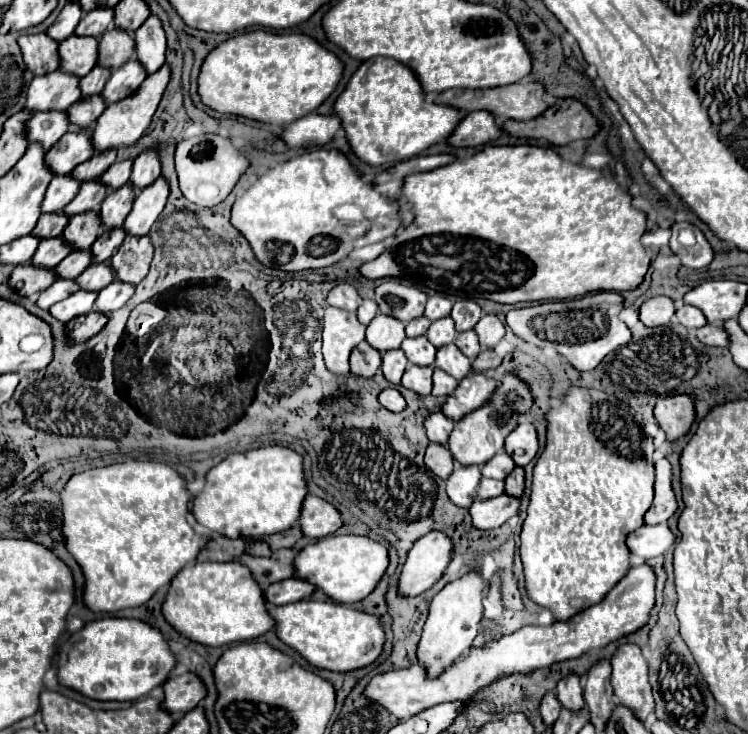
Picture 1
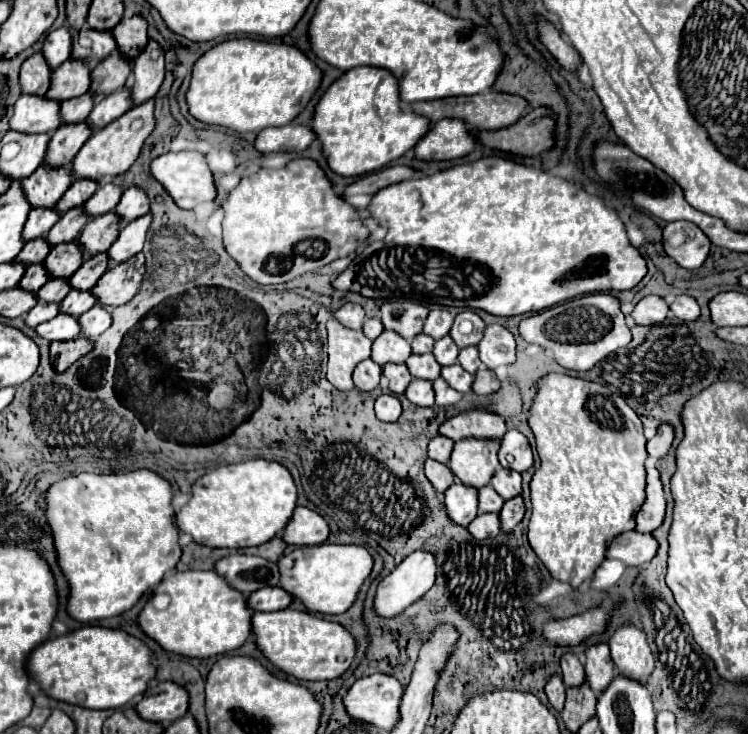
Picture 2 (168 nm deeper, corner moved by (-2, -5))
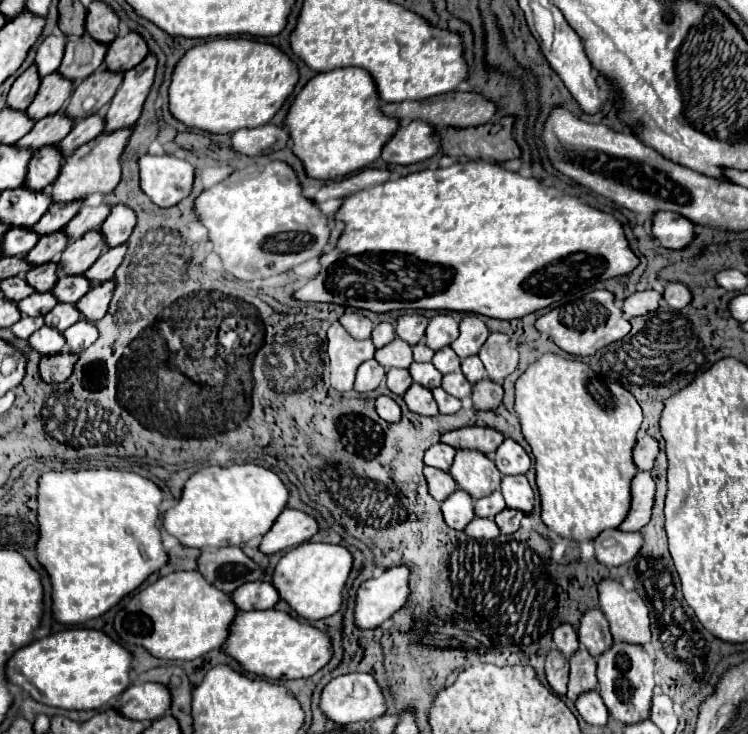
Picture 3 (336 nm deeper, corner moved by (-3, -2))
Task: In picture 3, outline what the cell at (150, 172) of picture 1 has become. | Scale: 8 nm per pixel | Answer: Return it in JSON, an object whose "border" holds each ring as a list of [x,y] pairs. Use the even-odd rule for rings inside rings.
{"border":[[[118,204],[116,208],[112,208],[110,216],[100,226],[100,234],[104,236],[106,246],[114,248],[130,238],[134,226],[136,226],[136,214],[128,206]]]}

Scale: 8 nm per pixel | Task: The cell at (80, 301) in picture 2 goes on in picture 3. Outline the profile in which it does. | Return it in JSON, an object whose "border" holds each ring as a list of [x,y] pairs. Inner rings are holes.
{"border":[[[56,304],[46,316],[44,324],[50,328],[56,328],[58,332],[64,332],[72,324],[76,324],[82,318],[82,314],[76,310],[74,304]]]}

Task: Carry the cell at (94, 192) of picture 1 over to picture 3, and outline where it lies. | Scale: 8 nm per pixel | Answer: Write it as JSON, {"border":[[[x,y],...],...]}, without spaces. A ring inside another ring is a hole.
{"border":[[[64,232],[42,236],[38,240],[38,244],[28,254],[24,254],[24,260],[28,260],[28,264],[32,264],[32,266],[54,262],[66,244],[68,244],[68,238],[64,236]]]}

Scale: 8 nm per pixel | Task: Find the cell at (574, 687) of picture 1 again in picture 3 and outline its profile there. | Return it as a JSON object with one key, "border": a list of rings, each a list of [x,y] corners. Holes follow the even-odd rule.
{"border":[[[560,624],[554,630],[554,646],[564,654],[572,656],[578,650],[578,634],[572,624]]]}

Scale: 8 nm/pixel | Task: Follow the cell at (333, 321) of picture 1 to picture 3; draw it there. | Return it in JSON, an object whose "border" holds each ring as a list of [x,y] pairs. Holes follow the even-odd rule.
{"border":[[[340,322],[328,328],[328,356],[330,356],[330,380],[338,392],[348,392],[354,386],[356,370],[362,362],[374,358],[372,340],[354,340]]]}

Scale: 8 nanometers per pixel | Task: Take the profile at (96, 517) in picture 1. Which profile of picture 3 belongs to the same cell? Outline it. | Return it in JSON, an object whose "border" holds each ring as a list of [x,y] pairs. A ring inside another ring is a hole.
{"border":[[[102,468],[102,470],[64,470],[64,472],[46,472],[40,476],[38,480],[38,526],[40,526],[40,540],[36,542],[36,558],[42,564],[42,568],[50,574],[50,582],[52,582],[52,618],[60,624],[82,624],[86,620],[92,620],[100,614],[104,614],[106,610],[110,610],[116,602],[122,600],[122,596],[126,596],[128,592],[132,592],[134,588],[138,588],[152,572],[160,570],[166,560],[168,554],[162,546],[160,540],[160,528],[158,528],[158,518],[160,518],[160,506],[162,502],[162,490],[148,478],[142,478],[140,474],[134,472],[120,472],[120,470],[110,470],[110,468]]]}

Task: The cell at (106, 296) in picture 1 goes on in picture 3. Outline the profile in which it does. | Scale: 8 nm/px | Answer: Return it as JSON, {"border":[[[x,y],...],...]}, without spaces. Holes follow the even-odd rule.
{"border":[[[78,320],[72,328],[64,330],[64,340],[66,340],[66,350],[72,354],[80,354],[86,350],[94,340],[98,338],[98,332],[92,322],[88,320]]]}

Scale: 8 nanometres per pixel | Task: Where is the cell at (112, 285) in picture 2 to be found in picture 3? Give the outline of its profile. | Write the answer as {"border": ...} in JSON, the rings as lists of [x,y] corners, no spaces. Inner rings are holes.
{"border":[[[114,280],[106,282],[106,284],[100,284],[96,288],[92,288],[90,292],[86,292],[78,302],[76,302],[76,308],[80,310],[80,314],[86,318],[86,320],[100,320],[104,318],[106,310],[108,310],[108,304],[112,300],[112,292],[114,292]]]}

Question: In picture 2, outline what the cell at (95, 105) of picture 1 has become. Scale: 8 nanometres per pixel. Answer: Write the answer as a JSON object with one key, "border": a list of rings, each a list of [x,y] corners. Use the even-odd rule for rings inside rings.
{"border":[[[87,121],[83,123],[69,123],[67,127],[59,127],[59,131],[53,133],[49,149],[47,149],[47,159],[45,163],[51,167],[61,167],[61,165],[71,165],[77,151],[81,145],[93,135],[93,129]]]}

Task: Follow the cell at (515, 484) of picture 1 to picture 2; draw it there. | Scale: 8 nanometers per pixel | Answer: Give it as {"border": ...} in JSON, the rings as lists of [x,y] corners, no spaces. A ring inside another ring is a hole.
{"border":[[[517,495],[515,499],[507,499],[499,515],[501,515],[501,529],[503,529],[503,531],[511,531],[515,525],[521,523],[521,519],[523,519],[523,515],[525,515],[523,497]]]}

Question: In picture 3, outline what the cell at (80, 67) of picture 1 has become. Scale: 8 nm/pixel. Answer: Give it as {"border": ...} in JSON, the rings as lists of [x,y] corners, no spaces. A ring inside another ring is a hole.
{"border":[[[56,72],[46,76],[40,82],[40,88],[38,88],[32,104],[26,108],[28,116],[32,116],[32,120],[36,122],[36,120],[42,120],[42,116],[50,116],[50,114],[60,112],[64,102],[72,94],[72,86],[74,86],[74,82],[64,80]]]}

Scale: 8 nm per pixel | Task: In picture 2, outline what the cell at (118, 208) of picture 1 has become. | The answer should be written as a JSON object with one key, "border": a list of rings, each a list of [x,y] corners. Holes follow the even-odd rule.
{"border":[[[111,211],[107,215],[91,219],[87,223],[87,227],[83,229],[83,233],[79,237],[79,243],[81,243],[81,247],[83,247],[83,251],[87,255],[103,253],[113,245],[113,241],[117,239],[119,231],[121,231],[119,217]]]}

